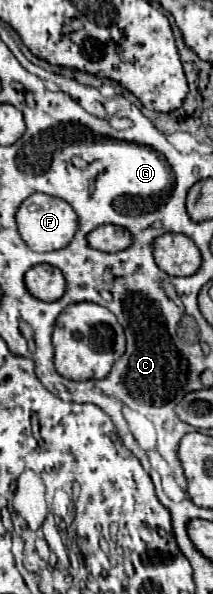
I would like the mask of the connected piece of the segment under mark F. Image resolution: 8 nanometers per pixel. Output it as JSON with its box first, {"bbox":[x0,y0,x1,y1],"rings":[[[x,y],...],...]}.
{"bbox":[16,193,78,251],"rings":[[[34,193],[26,197],[16,211],[16,223],[18,223],[20,237],[32,251],[56,251],[66,247],[72,241],[72,235],[76,233],[78,227],[74,209],[64,199],[46,193]]]}

